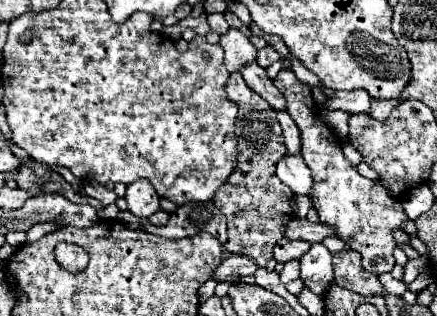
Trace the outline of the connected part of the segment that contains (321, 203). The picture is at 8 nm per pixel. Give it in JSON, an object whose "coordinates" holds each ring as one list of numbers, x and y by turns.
{"coordinates":[[282,68,274,78,274,84,280,88,288,102,288,114,294,118,296,126,302,134,302,158,306,166,312,170,314,188,312,188,312,204,318,210,320,222,332,224,336,228,336,236,346,240,352,250,362,254,362,266,366,272,382,274,390,272,396,264,392,252,398,246,394,240,394,230,402,230,402,224,408,220,402,202,394,200,386,188,376,182,362,178,356,172,356,166,346,160,342,154,342,146,334,132,322,122,316,114,316,104,312,98,312,90,302,84,292,70]]}

